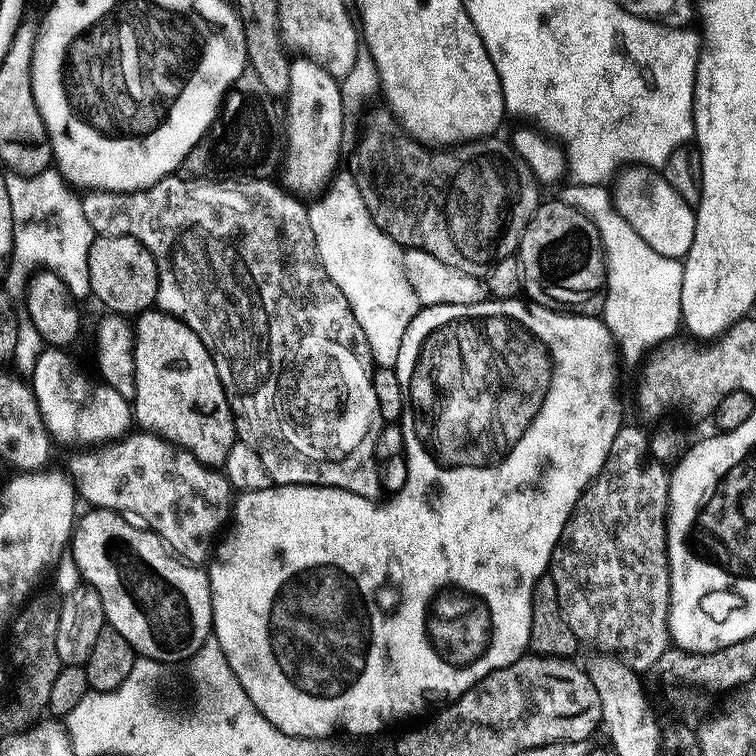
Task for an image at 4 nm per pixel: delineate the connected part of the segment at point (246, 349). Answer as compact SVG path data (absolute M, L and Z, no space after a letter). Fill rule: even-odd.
M173 174L159 180L157 184L150 185L149 188L139 188L137 192L85 191L80 205L86 214L86 222L90 222L96 236L129 236L142 242L142 246L150 250L158 266L160 289L156 295L156 304L159 311L168 312L186 326L190 326L190 330L194 330L194 334L202 338L202 346L210 350L210 358L214 358L218 378L226 390L228 405L232 408L232 417L236 419L239 443L254 446L254 450L258 450L258 458L262 458L266 465L266 474L270 474L273 485L312 484L312 472L308 472L308 468L322 464L308 464L308 412L328 412L328 416L324 416L324 424L332 424L328 432L312 436L312 444L320 444L320 448L356 448L356 444L360 444L360 436L364 436L364 428L368 428L368 416L372 416L372 408L378 408L378 398L374 398L372 372L360 368L360 360L356 360L356 356L351 356L351 353L340 348L340 345L332 344L328 336L324 336L324 332L316 332L316 328L324 324L324 317L349 316L352 311L342 290L334 286L330 274L326 274L322 266L316 235L314 230L310 230L308 208L300 201L303 199L289 194L279 183L266 180L253 180L247 186L229 186L224 182L211 184L210 181L208 178L184 180L179 174Z

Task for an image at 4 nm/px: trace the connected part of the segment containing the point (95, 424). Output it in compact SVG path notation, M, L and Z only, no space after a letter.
M45 347L30 373L32 392L40 407L44 425L57 441L81 440L84 443L81 445L92 446L119 439L133 427L133 405L109 384L97 382L95 379L87 380L72 365L68 354L62 348Z

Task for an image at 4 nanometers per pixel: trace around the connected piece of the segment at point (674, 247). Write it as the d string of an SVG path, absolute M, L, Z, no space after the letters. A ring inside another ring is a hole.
M632 166L625 169L614 180L614 199L616 208L630 226L650 246L650 250L658 250L666 258L680 260L687 256L690 246L694 242L694 230L696 229L696 214L693 205L687 204L666 182L659 171L643 166Z

